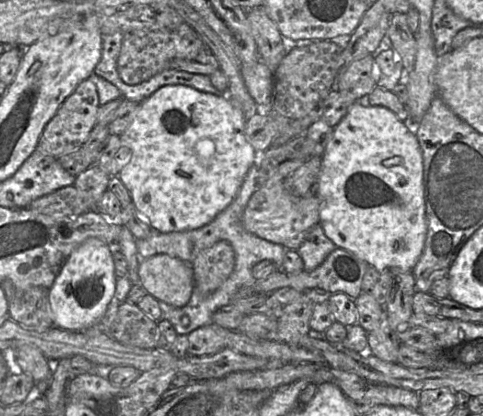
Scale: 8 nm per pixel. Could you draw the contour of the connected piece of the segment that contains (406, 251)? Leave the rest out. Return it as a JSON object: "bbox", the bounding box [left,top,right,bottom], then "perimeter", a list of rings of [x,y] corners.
{"bbox":[317,101,427,271],"perimeter":[[[356,101],[349,108],[347,114],[343,117],[343,119],[334,127],[333,135],[330,141],[328,142],[324,154],[322,156],[322,166],[321,166],[320,177],[319,177],[319,188],[317,191],[317,196],[319,198],[319,223],[322,226],[325,235],[336,245],[337,248],[351,251],[358,258],[366,262],[368,266],[372,266],[378,270],[399,268],[400,270],[403,271],[413,271],[424,249],[424,243],[427,235],[427,224],[426,224],[426,210],[425,210],[425,202],[424,202],[423,158],[422,158],[422,151],[419,142],[415,135],[416,130],[418,128],[418,124],[419,123],[415,123],[415,121],[411,120],[410,118],[408,118],[408,120],[405,122],[400,121],[392,111],[390,111],[389,109],[383,106],[372,106],[372,105],[363,106],[358,101]]]}

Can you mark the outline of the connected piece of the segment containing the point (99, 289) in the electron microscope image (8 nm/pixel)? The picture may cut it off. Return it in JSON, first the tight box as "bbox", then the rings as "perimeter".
{"bbox":[49,238,115,331],"perimeter":[[[89,238],[68,257],[49,290],[54,325],[70,331],[84,331],[96,325],[115,297],[112,246],[99,238]]]}

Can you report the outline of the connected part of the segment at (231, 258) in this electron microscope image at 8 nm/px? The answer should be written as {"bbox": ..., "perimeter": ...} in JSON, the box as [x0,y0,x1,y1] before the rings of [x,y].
{"bbox":[191,241,235,294],"perimeter":[[[219,241],[199,253],[191,264],[194,288],[202,294],[216,291],[230,276],[235,266],[235,252],[227,241]]]}

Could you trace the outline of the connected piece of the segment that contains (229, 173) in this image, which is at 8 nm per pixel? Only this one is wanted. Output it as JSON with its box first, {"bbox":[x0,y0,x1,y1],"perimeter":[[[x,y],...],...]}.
{"bbox":[118,85,256,233],"perimeter":[[[185,85],[163,86],[140,103],[134,119],[120,136],[123,145],[129,147],[131,150],[131,159],[122,168],[118,176],[128,190],[131,201],[147,220],[152,230],[161,233],[170,233],[198,229],[209,224],[219,213],[230,205],[237,196],[249,169],[255,164],[256,151],[245,136],[246,122],[247,120],[242,111],[233,105],[228,96],[217,96],[201,92]]]}

